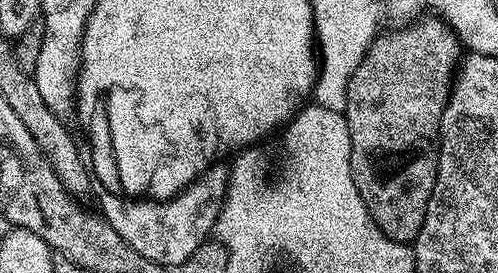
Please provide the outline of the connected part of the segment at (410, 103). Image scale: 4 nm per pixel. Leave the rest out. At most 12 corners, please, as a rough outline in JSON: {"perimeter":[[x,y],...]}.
{"perimeter":[[438,18],[380,34],[349,78],[353,182],[411,244],[461,45]]}

